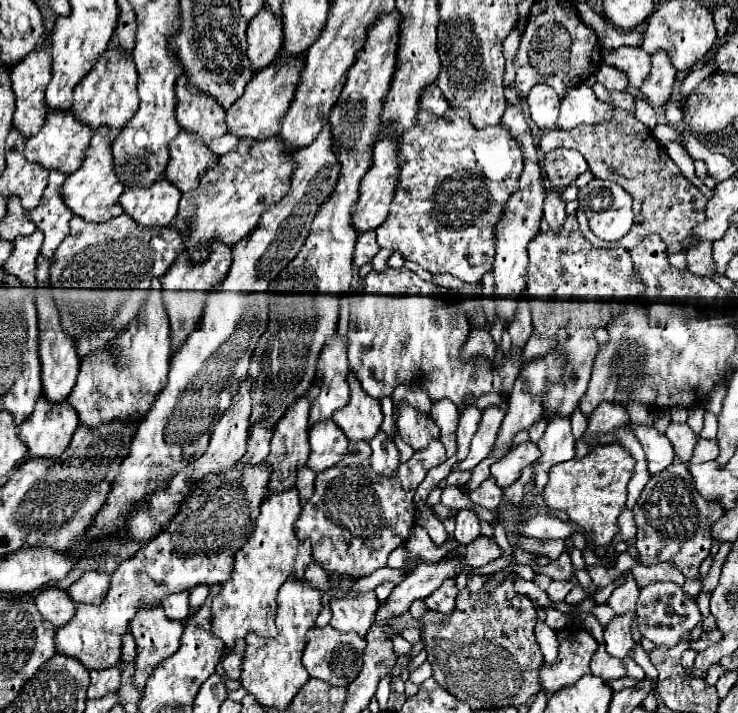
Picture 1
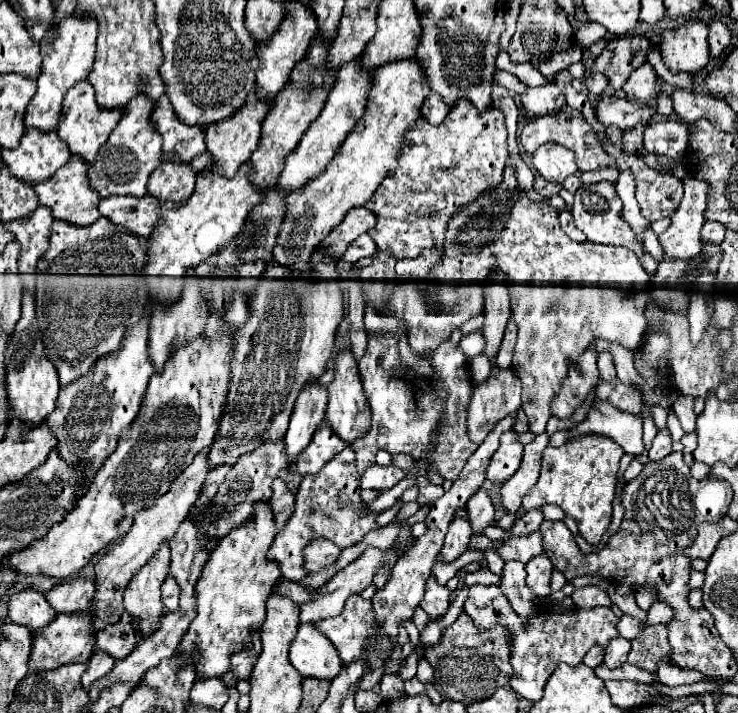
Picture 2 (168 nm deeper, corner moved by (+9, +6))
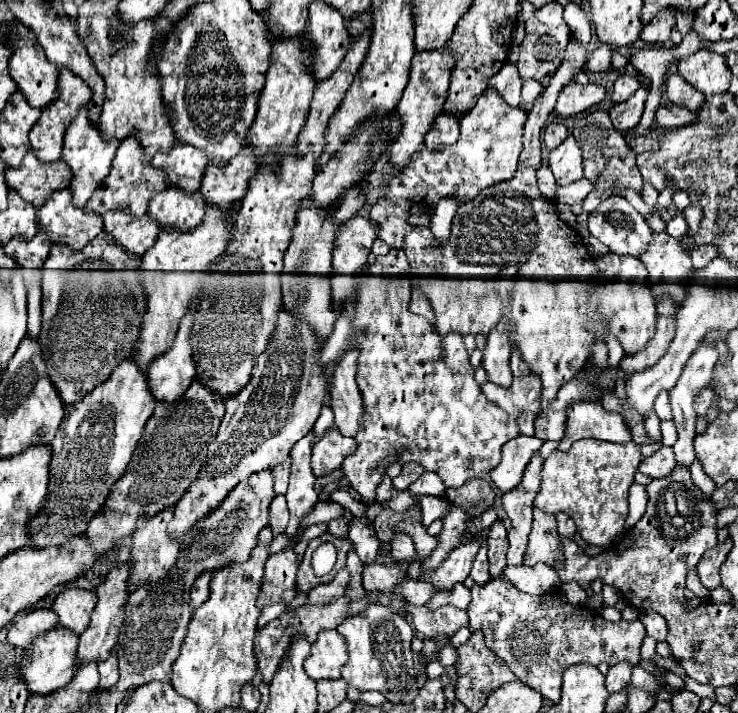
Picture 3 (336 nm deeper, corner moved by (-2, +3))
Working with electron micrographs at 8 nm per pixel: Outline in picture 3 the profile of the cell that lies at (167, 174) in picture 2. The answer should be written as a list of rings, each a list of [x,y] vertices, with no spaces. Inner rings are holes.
[[[168,186],[150,200],[148,214],[158,220],[162,228],[192,230],[202,222],[204,210],[206,202],[200,192],[186,194],[178,186]]]

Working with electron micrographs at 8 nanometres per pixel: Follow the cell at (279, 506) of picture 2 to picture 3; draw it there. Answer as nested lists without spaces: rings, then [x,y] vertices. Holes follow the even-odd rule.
[[[280,494],[272,500],[270,506],[270,528],[274,530],[274,536],[284,534],[288,526],[288,508],[286,508],[286,498]]]

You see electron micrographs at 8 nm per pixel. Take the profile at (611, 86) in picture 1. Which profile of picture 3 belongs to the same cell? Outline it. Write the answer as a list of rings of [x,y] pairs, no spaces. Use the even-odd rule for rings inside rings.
[[[572,81],[568,86],[562,88],[558,102],[554,106],[554,114],[556,116],[574,116],[590,106],[600,104],[606,98],[606,88],[600,84],[580,84],[580,82]]]

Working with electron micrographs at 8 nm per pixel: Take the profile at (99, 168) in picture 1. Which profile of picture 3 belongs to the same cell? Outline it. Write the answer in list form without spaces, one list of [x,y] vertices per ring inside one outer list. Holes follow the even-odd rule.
[[[56,190],[36,212],[38,226],[50,234],[54,244],[68,244],[74,250],[84,248],[104,230],[102,216],[86,212],[72,204],[72,190]]]

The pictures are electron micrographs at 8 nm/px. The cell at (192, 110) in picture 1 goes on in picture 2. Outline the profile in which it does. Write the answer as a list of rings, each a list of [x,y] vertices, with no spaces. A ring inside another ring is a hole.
[[[167,95],[159,99],[157,111],[153,111],[153,127],[157,127],[157,133],[163,137],[163,155],[191,163],[197,155],[205,153],[205,131],[201,131],[201,127],[183,125]]]

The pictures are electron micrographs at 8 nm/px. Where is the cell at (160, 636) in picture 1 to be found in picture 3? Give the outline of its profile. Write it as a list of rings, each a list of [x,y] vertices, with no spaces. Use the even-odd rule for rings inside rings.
[[[168,508],[162,514],[156,514],[156,518],[152,518],[152,522],[146,522],[144,526],[140,526],[140,530],[136,530],[136,534],[132,536],[132,554],[130,554],[130,562],[132,562],[132,576],[130,576],[130,584],[132,586],[150,586],[156,584],[160,580],[164,580],[168,576],[168,570],[176,564],[178,554],[180,554],[180,544],[176,540],[170,538],[166,526],[168,522],[174,518],[174,510]]]

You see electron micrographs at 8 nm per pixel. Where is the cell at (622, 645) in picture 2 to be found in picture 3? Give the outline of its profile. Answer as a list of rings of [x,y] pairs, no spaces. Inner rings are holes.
[[[624,660],[624,662],[618,662],[610,668],[610,672],[606,674],[606,686],[608,686],[608,692],[614,694],[614,692],[622,692],[624,686],[630,682],[630,674],[632,674],[632,668],[634,664]]]

